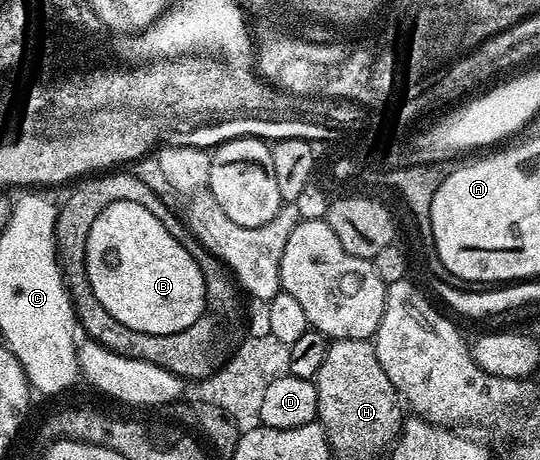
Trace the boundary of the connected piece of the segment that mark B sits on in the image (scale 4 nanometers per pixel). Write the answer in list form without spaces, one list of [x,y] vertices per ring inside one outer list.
[[[116,201],[109,203],[92,221],[92,229],[86,238],[86,272],[88,285],[92,285],[92,293],[96,293],[96,301],[120,321],[120,325],[128,325],[128,329],[146,327],[147,329],[173,329],[187,326],[192,313],[200,310],[200,266],[184,261],[184,253],[180,253],[181,245],[168,233],[167,229],[156,219],[144,205],[132,201]]]

